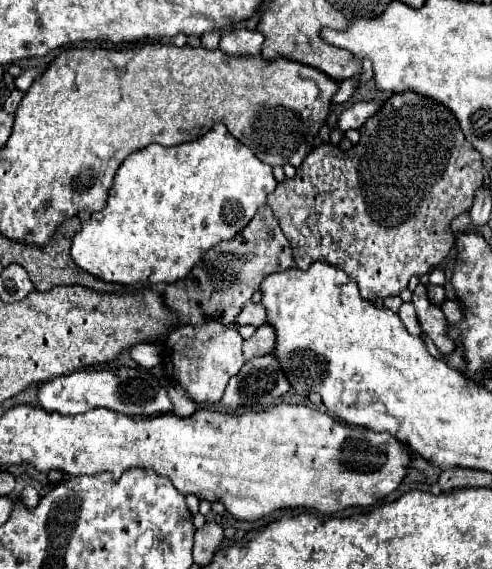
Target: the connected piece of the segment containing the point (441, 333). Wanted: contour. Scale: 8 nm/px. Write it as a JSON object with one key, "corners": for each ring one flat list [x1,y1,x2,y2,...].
{"corners":[[418,284,416,290,412,292,412,304,416,306,422,332,426,332,432,338,432,342,438,346,440,352,450,354,454,350,454,342,446,336,446,318,440,306,430,304,430,300,426,298,424,284]]}

